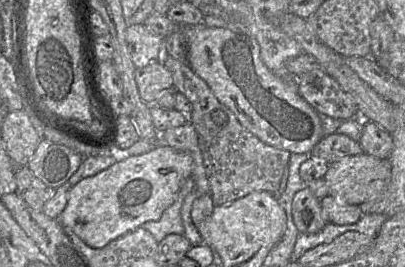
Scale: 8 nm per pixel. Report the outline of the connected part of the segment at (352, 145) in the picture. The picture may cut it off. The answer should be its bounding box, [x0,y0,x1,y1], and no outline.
[309,133,363,164]

